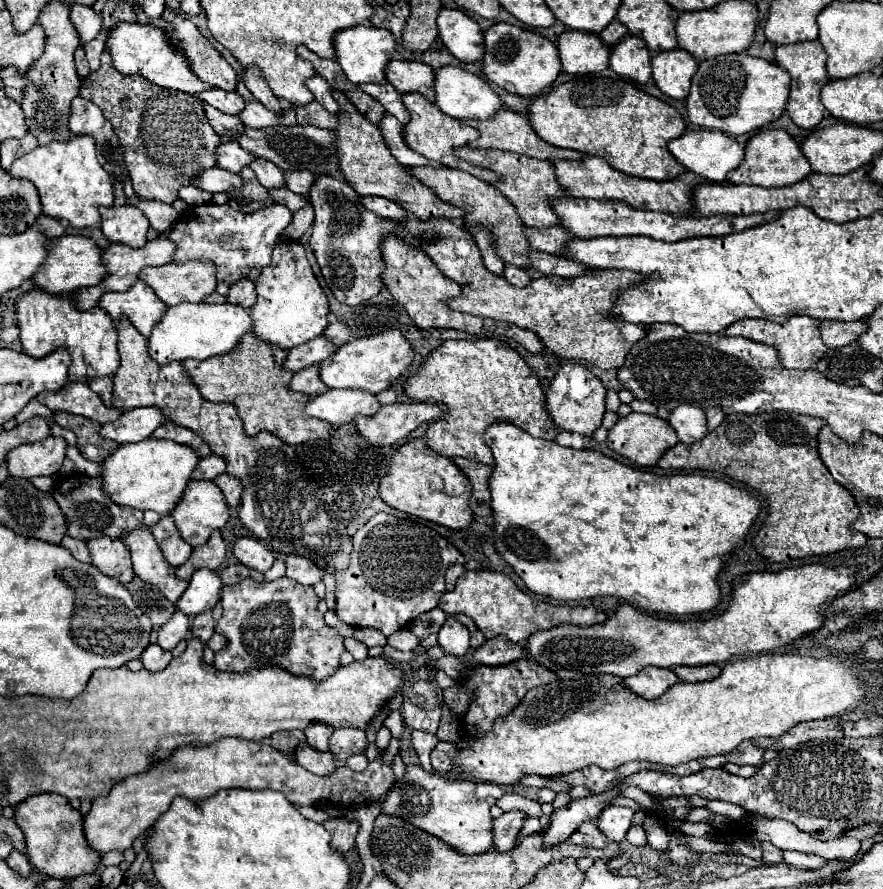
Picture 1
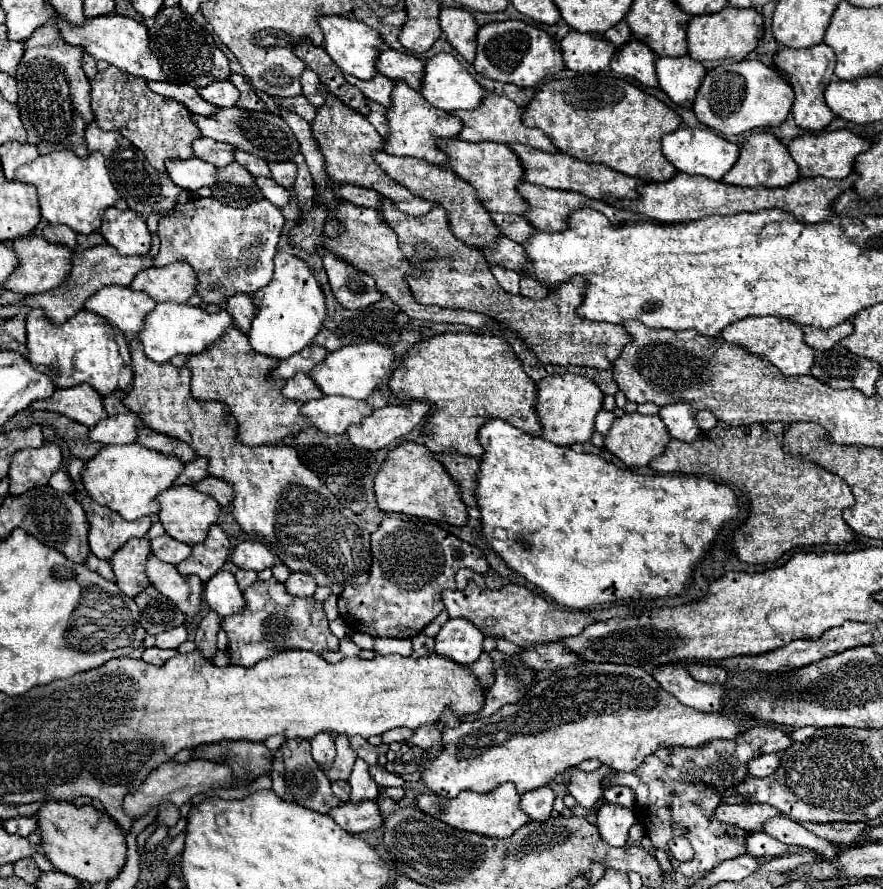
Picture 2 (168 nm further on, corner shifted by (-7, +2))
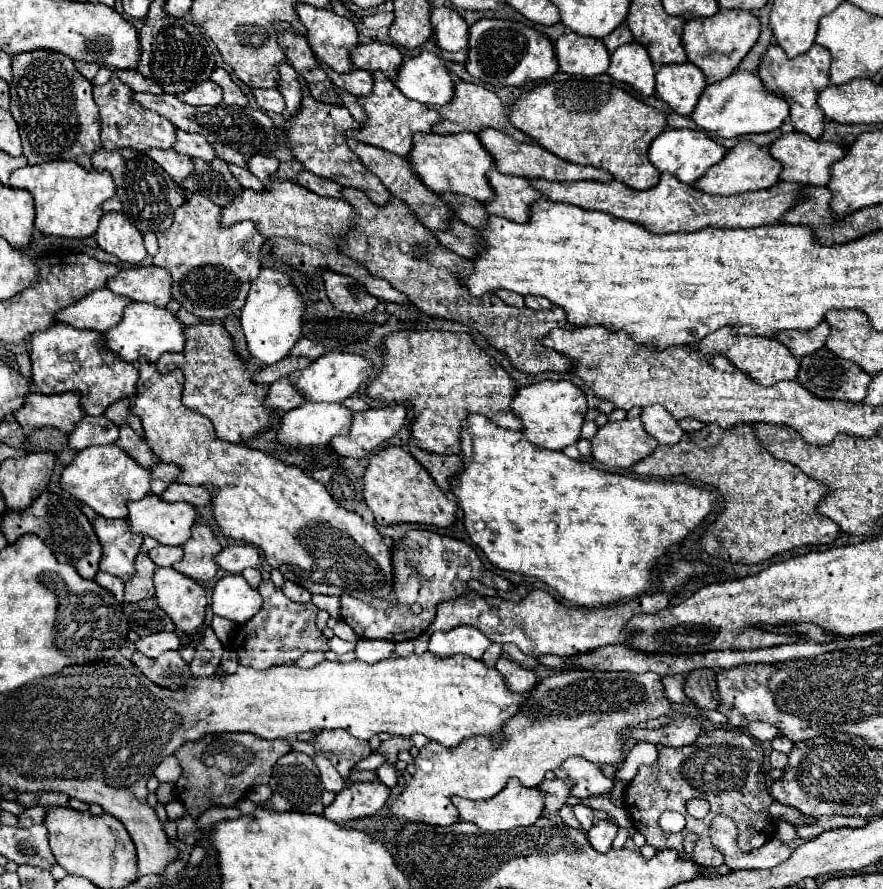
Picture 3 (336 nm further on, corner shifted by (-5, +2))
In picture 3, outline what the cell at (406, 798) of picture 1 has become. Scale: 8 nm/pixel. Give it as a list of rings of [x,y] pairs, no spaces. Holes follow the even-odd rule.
[[[511,778],[507,782],[507,786],[497,796],[493,796],[489,800],[473,802],[473,800],[465,800],[465,798],[455,796],[453,804],[457,806],[461,820],[473,822],[481,830],[487,830],[487,832],[511,830],[511,828],[517,828],[517,826],[531,826],[533,822],[537,822],[537,818],[541,818],[543,808],[545,808],[545,804],[543,804],[543,792],[537,790],[537,788],[525,788],[525,786],[521,786],[521,782],[517,778]]]

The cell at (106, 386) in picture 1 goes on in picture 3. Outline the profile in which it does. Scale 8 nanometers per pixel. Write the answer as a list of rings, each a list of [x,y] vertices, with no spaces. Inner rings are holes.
[[[123,398],[123,400],[117,400],[115,404],[111,404],[109,408],[107,408],[107,412],[105,412],[105,418],[107,420],[111,420],[113,424],[117,424],[117,426],[121,426],[121,424],[129,424],[139,436],[143,436],[143,428],[141,428],[141,422],[139,424],[135,424],[137,420],[133,418],[133,414],[131,414],[131,410],[129,410],[129,406],[131,406],[131,400],[127,398]]]

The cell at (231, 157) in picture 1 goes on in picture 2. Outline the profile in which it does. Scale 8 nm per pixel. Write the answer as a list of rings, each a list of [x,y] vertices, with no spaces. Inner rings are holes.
[[[211,138],[195,140],[193,150],[195,150],[197,158],[201,158],[201,160],[217,166],[217,168],[229,166],[235,160],[235,146],[225,144],[225,142],[217,142]]]

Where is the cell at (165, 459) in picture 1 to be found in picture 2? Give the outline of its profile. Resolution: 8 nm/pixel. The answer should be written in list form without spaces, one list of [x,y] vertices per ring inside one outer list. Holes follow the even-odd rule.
[[[135,442],[105,446],[93,460],[87,462],[81,476],[87,492],[95,502],[111,508],[113,512],[119,512],[125,520],[137,520],[141,516],[157,516],[157,496],[173,486],[183,468],[185,462],[181,462],[181,458],[151,450]]]

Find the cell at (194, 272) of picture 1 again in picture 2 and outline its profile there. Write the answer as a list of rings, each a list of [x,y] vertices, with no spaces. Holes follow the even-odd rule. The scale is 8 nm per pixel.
[[[187,262],[141,270],[129,288],[147,292],[155,302],[187,302],[195,294],[197,274]]]

